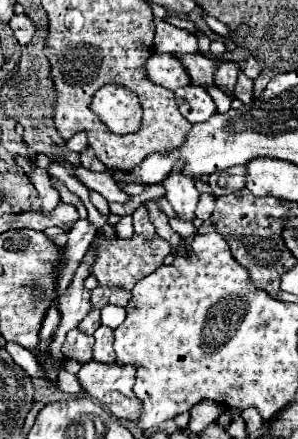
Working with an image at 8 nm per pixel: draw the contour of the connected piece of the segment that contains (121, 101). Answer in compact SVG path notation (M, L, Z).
M102 87L92 99L92 109L108 125L108 129L118 135L134 133L140 127L142 109L138 97L130 95L130 91L126 91L124 87Z

